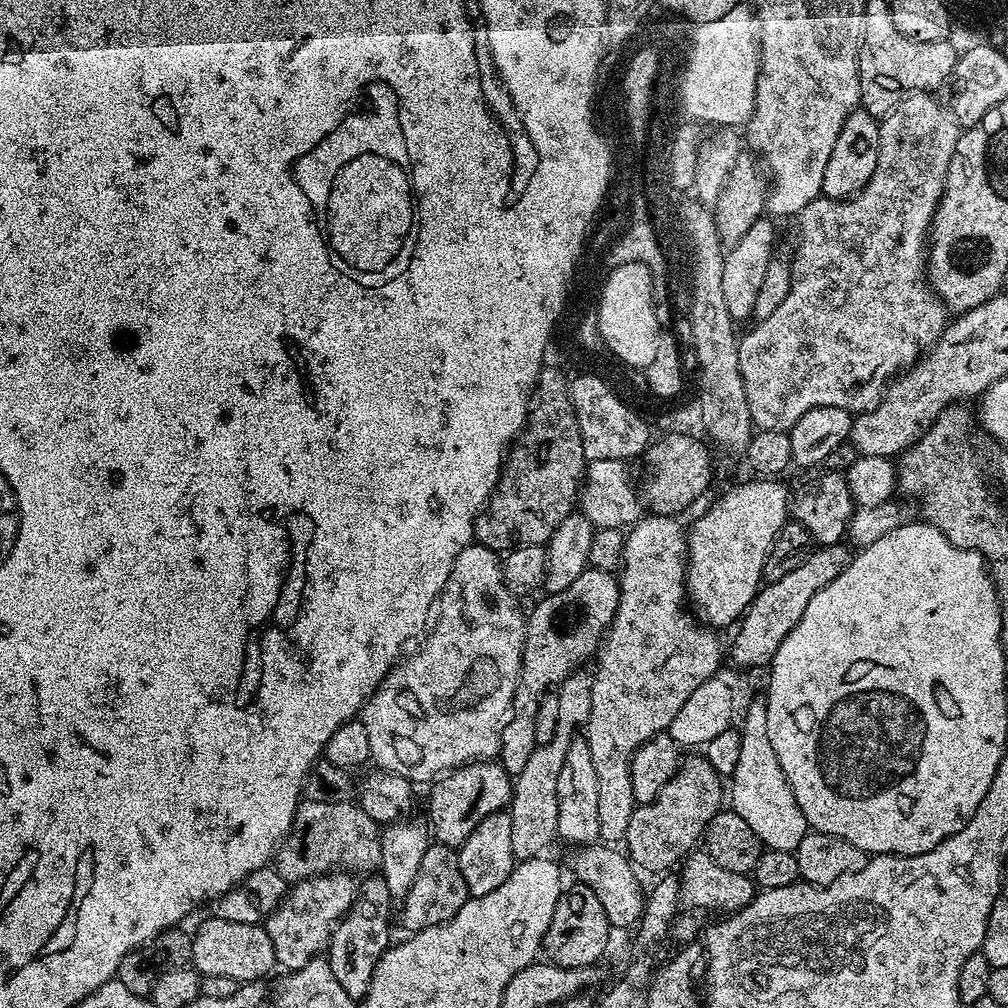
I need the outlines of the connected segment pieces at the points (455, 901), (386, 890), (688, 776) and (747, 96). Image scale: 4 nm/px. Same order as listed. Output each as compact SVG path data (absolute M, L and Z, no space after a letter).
M429 843L426 854L422 858L422 866L418 870L418 878L414 878L414 886L402 898L404 904L398 908L400 924L405 933L421 932L423 928L438 926L462 910L464 903L470 899L468 887L462 878L462 870L458 866L459 851L447 848L444 844Z
M365 875L359 881L350 910L336 921L332 936L328 939L326 959L330 970L334 970L334 978L338 978L342 990L346 990L346 994L350 994L350 998L357 1002L363 1001L364 995L370 990L374 970L382 954L390 947L388 918L394 914L391 904L394 904L394 897L390 894L390 886L386 886L383 875Z
M696 754L683 761L680 768L662 786L658 798L649 804L637 804L632 811L630 826L626 830L623 843L628 844L626 855L637 869L664 874L675 869L689 852L701 843L706 826L714 814L722 810L726 800L726 788L722 777L710 766L703 755Z
M738 2L727 15L698 28L690 44L695 51L678 99L683 115L705 126L747 125L756 105L760 73L760 38L755 11L747 3Z

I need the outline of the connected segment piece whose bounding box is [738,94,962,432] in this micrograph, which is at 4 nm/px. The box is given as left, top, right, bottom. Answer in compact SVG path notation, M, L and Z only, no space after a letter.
M913 94L900 101L900 105L893 108L887 116L879 121L880 126L880 149L878 150L878 166L866 182L866 186L857 192L855 196L846 200L830 200L827 198L817 198L808 203L807 206L796 213L794 223L796 223L796 253L790 256L792 267L792 285L789 293L783 299L778 310L770 318L753 323L752 332L748 332L739 337L740 349L738 350L738 366L746 386L746 398L750 406L753 425L757 429L766 431L788 432L810 410L821 408L822 406L834 406L853 414L869 412L877 402L884 397L884 390L890 381L901 370L907 370L920 359L922 347L931 345L941 332L944 331L950 320L950 313L944 307L928 286L926 279L926 241L930 236L932 219L936 213L936 204L944 193L944 183L946 182L946 170L950 166L950 158L954 154L954 146L958 146L958 138L961 134L961 127L956 123L951 111L944 108L938 101L932 100L928 94Z

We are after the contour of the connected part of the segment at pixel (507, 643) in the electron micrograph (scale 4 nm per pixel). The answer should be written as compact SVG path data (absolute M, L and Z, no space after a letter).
M470 543L460 551L458 558L454 558L454 566L450 570L450 578L446 578L446 586L440 592L438 612L440 621L431 625L430 631L423 637L424 648L420 648L412 657L401 659L384 677L384 681L376 687L371 698L364 702L362 719L366 726L366 738L370 738L370 757L376 760L375 767L393 777L401 776L411 780L413 785L427 785L437 778L449 773L454 768L461 768L463 764L473 762L488 762L499 757L502 730L506 730L506 722L512 717L512 703L516 687L520 681L520 667L522 666L522 650L524 649L524 626L526 623L525 609L520 609L521 601L513 596L512 591L504 584L504 569L502 560L495 552L478 543Z

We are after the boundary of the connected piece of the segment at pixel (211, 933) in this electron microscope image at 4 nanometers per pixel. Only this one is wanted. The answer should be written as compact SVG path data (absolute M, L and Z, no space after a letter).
M209 915L192 932L191 967L201 977L234 978L241 982L260 982L271 968L277 967L274 944L260 924L226 922L226 918Z

